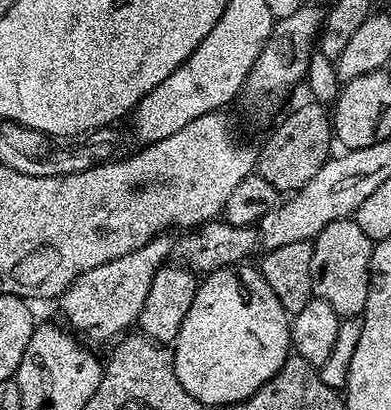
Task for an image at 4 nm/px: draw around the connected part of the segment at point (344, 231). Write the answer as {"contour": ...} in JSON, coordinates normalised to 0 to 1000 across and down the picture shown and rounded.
{"contour":[[[898,529],[829,549],[824,566],[798,590],[803,727],[839,734],[839,744],[849,744],[875,778],[923,768],[936,754],[946,712],[946,639],[957,615],[957,593],[941,568],[931,568],[931,559],[921,559],[916,541]]]}

